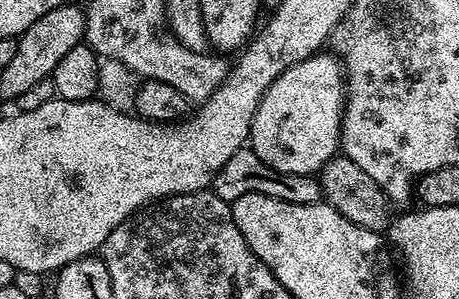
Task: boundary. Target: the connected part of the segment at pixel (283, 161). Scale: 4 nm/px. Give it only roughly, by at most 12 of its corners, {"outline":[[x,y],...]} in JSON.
{"outline":[[329,51],[267,87],[248,140],[284,173],[341,148],[346,84]]}

